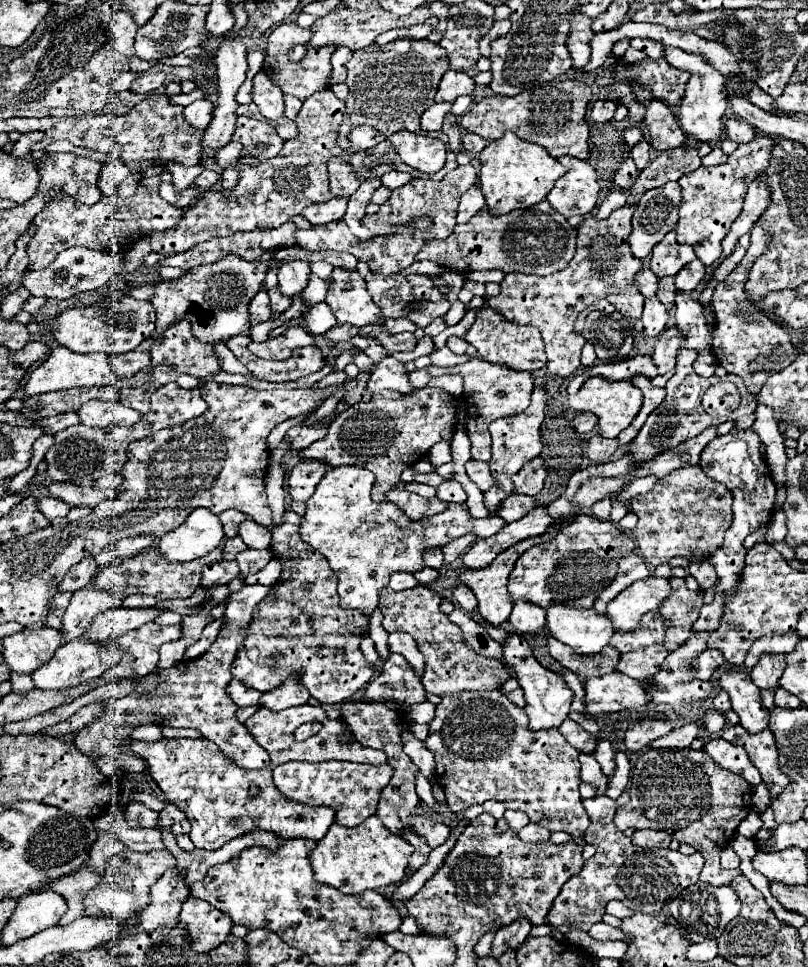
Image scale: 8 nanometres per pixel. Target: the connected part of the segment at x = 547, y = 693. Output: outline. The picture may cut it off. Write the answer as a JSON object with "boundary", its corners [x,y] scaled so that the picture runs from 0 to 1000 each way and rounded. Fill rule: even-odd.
{"boundary":[[[630,655],[630,663],[623,669],[623,675],[625,675],[625,686],[630,686],[637,692],[642,708],[650,715],[650,725],[652,725],[650,735],[655,739],[655,754],[657,756],[689,754],[704,737],[704,729],[709,725],[709,715],[699,708],[699,704],[689,696],[667,688],[667,684],[660,679],[655,667],[647,663],[645,657]]]}

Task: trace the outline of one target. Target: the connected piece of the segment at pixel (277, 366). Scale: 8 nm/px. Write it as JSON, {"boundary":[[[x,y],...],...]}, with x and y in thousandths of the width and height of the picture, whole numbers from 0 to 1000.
{"boundary":[[[309,341],[283,351],[281,359],[291,365],[291,369],[308,382],[308,386],[313,386],[318,392],[328,392],[328,394],[340,394],[340,396],[350,396],[350,394],[365,394],[370,390],[392,386],[400,382],[402,371],[397,367],[397,361],[390,357],[368,361],[358,371],[350,373],[333,373],[333,371],[321,371],[316,369],[306,360],[311,353]]]}

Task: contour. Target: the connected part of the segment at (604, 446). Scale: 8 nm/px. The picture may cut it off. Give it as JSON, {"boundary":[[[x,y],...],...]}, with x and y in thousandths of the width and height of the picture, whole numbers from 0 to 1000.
{"boundary":[[[734,450],[726,456],[726,473],[731,479],[749,479],[756,475],[756,471],[764,466],[764,456],[761,454],[749,454],[744,450]]]}

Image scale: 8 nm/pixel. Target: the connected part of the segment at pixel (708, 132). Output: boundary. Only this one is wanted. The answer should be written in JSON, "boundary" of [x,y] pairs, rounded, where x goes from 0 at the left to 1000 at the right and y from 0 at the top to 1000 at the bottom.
{"boundary":[[[823,49],[821,61],[823,61],[828,67],[833,67],[833,69],[838,69],[838,71],[850,73],[850,75],[858,78],[858,80],[850,84],[848,100],[845,100],[845,104],[840,107],[840,115],[838,115],[838,123],[840,123],[840,127],[843,127],[843,133],[845,133],[853,142],[863,144],[865,148],[877,148],[880,152],[887,150],[887,148],[895,144],[895,142],[892,142],[892,140],[895,140],[892,121],[895,121],[895,117],[897,117],[897,113],[900,113],[900,98],[897,98],[897,94],[895,94],[897,80],[895,80],[887,71],[882,71],[870,59],[865,59],[865,57],[853,57],[853,55],[848,55],[848,53],[838,51],[838,49]]]}

